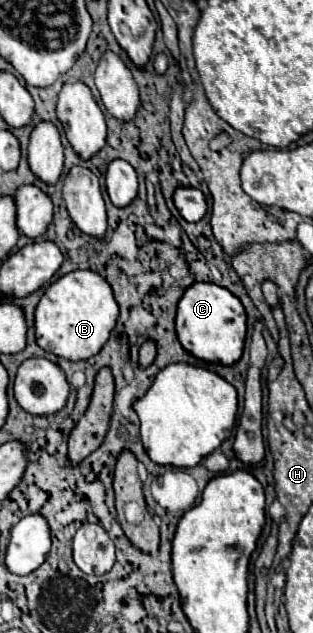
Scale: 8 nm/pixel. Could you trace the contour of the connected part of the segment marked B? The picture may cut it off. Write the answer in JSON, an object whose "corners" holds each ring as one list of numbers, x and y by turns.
{"corners":[[71,271,53,281,35,307,35,341,57,357,85,361,101,351,119,317,119,305,113,299,111,285,95,271]]}

